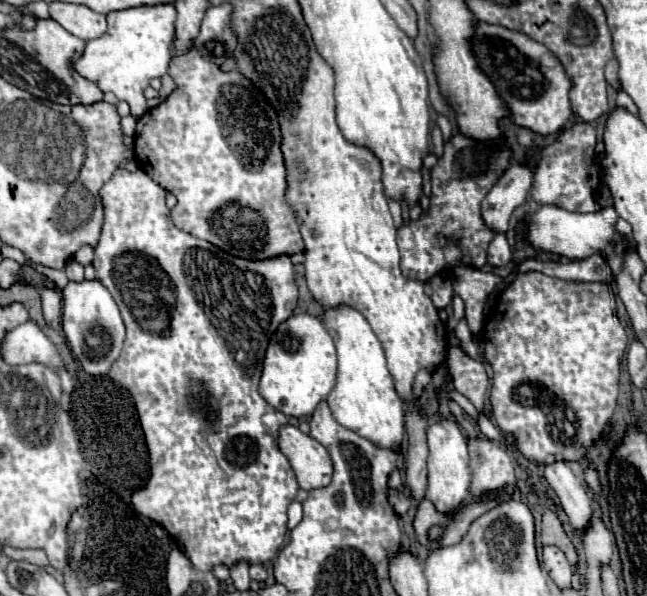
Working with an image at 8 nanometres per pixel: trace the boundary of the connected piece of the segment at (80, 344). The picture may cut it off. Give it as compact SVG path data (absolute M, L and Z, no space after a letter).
M70 281L66 289L62 289L62 299L64 299L62 327L72 353L82 363L82 369L88 375L104 375L114 363L114 359L118 359L126 335L118 305L114 303L106 287L102 287L102 283L98 281L82 281L82 283Z

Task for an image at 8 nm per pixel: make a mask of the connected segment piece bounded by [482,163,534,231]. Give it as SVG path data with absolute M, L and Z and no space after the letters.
M510 165L506 175L498 181L498 187L490 191L482 203L482 215L486 219L486 225L490 225L494 231L506 231L508 219L512 211L522 205L532 189L532 177L534 167L530 165Z

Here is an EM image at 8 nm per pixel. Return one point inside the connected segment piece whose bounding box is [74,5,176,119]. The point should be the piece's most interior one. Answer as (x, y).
(136, 48)

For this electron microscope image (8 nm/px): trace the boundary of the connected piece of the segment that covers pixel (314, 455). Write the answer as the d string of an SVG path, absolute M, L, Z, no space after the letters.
M282 425L278 435L280 451L288 457L300 489L326 487L332 479L332 461L324 445L294 425Z

